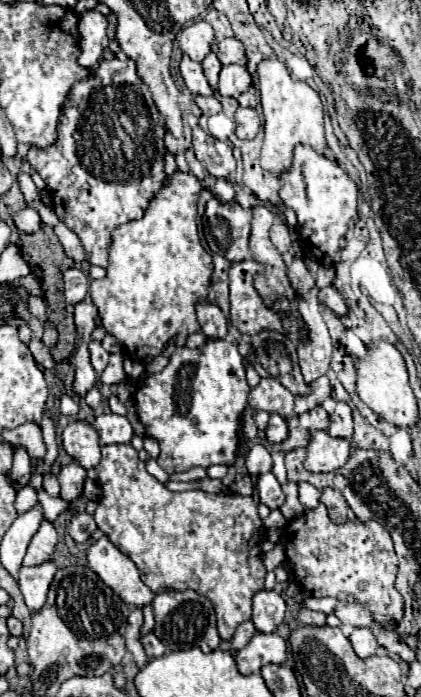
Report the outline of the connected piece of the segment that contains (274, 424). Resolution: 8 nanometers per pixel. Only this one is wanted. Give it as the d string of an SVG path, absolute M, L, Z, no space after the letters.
M272 414L270 422L268 422L268 428L266 428L266 440L272 442L272 444L280 444L280 442L286 440L286 436L288 436L286 420L278 414Z

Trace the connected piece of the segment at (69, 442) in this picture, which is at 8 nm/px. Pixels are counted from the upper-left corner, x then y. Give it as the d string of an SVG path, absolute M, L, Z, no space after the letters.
M82 420L70 422L64 428L64 450L72 460L80 462L86 470L94 468L100 462L100 444L98 444L98 434L96 430Z

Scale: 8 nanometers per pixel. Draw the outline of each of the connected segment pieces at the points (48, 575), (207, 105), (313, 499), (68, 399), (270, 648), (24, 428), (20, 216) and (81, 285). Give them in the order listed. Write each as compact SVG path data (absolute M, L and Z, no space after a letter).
M46 560L38 566L20 566L18 568L18 586L22 590L26 606L36 612L46 602L46 592L56 574L54 560Z
M196 96L194 100L196 100L198 108L200 108L204 114L208 114L208 116L210 116L210 114L216 114L216 112L222 110L220 102L218 102L214 96L210 96L210 98L206 98L206 96Z
M300 482L300 484L298 484L298 492L300 492L300 502L302 502L306 508L316 508L316 506L320 504L322 492L320 492L318 488L314 488L312 484Z
M62 396L60 398L60 414L64 416L76 416L78 414L78 402L72 400L72 396Z
M254 634L254 638L234 654L238 672L248 676L260 672L264 664L282 664L286 660L286 642L278 634Z
M26 422L26 424L22 424L22 426L14 428L14 430L2 432L2 438L4 438L8 444L12 444L14 448L24 448L32 460L44 462L46 444L44 444L42 430L40 430L38 424Z
M30 206L14 212L12 214L12 222L14 222L14 226L18 228L20 234L34 234L34 232L38 232L38 228L42 224L40 214Z
M68 268L64 272L64 296L66 296L66 302L70 304L76 304L80 300L84 300L88 292L88 278L82 270L78 268Z

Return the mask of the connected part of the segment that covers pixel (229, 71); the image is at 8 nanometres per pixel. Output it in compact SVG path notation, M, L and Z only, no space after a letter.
M230 64L222 66L220 72L220 82L218 82L218 92L222 96L232 96L238 98L242 92L246 92L252 86L252 78L246 70L246 66L240 64Z

